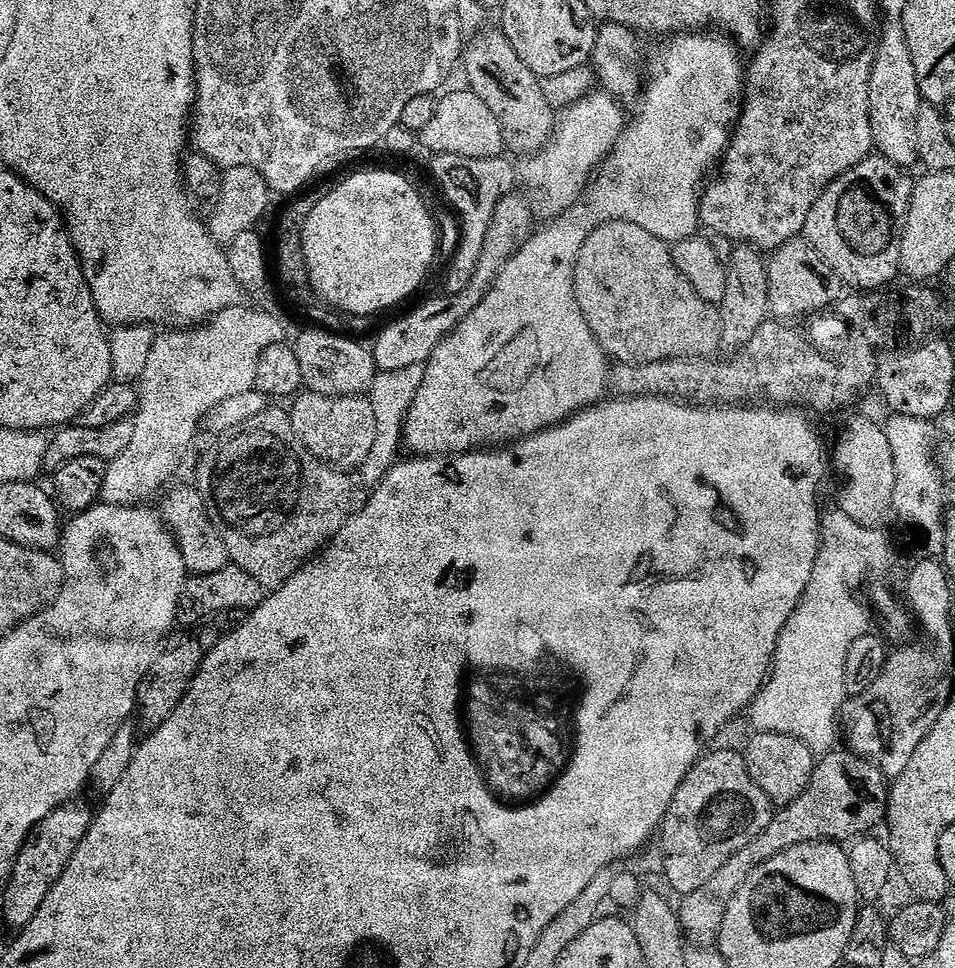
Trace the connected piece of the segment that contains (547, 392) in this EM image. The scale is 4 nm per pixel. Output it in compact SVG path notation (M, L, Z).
M703 31L686 32L673 35L665 40L668 41L657 50L656 57L653 60L651 57L647 61L647 84L643 89L642 99L639 101L639 104L641 103L640 113L637 114L636 121L633 124L631 121L625 127L624 133L622 133L620 140L616 144L616 149L609 154L607 160L600 165L595 175L589 179L582 193L582 202L577 202L566 209L565 212L559 213L558 218L553 219L556 221L545 232L537 231L535 235L520 245L517 252L508 259L508 265L500 271L500 277L496 279L495 285L486 294L486 298L482 298L478 310L474 310L474 314L470 314L465 318L456 327L456 330L441 342L438 350L434 350L434 354L429 358L422 386L418 389L418 396L414 399L414 404L410 408L408 420L404 426L403 447L412 451L409 453L415 454L417 457L443 456L445 454L463 454L473 450L484 450L489 446L508 446L513 442L519 442L529 436L534 436L538 432L544 432L547 428L554 428L557 424L564 423L565 420L572 419L576 413L583 412L585 408L591 408L592 405L601 403L609 395L609 380L613 365L610 363L608 353L605 352L603 345L600 344L582 314L582 310L576 301L576 291L572 285L580 248L586 242L586 238L590 238L590 234L594 234L596 228L601 228L603 224L609 224L611 220L634 222L638 226L642 226L642 230L650 230L650 234L654 234L654 238L664 241L669 246L674 246L678 242L697 235L702 228L700 218L702 189L709 177L713 175L712 167L715 164L717 167L723 161L724 153L728 151L728 145L731 144L733 133L738 125L738 106L736 110L736 103L739 100L741 103L746 92L746 68L743 63L740 65L741 49L727 35L705 34Z

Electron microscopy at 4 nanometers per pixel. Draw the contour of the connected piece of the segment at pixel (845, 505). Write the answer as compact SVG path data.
M856 418L846 430L836 448L832 450L832 462L840 470L844 480L842 501L838 506L860 526L868 529L883 529L893 513L896 492L897 466L894 450L885 432L885 427L868 418Z

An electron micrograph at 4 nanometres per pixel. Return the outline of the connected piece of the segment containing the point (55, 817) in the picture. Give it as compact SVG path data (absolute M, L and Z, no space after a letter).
M80 799L67 800L62 806L50 810L50 814L46 814L46 818L42 818L42 822L38 822L38 826L32 829L18 858L12 863L12 873L8 883L3 885L2 892L4 920L13 930L19 930L34 922L34 914L42 910L42 902L50 898L50 890L58 886L58 878L62 878L78 846L82 846L94 819L94 808Z

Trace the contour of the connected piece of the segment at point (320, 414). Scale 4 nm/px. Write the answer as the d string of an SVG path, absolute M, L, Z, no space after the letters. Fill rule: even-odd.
M307 390L291 401L290 411L294 430L302 438L302 446L333 468L360 470L373 449L377 437L374 406L367 395L323 396Z

